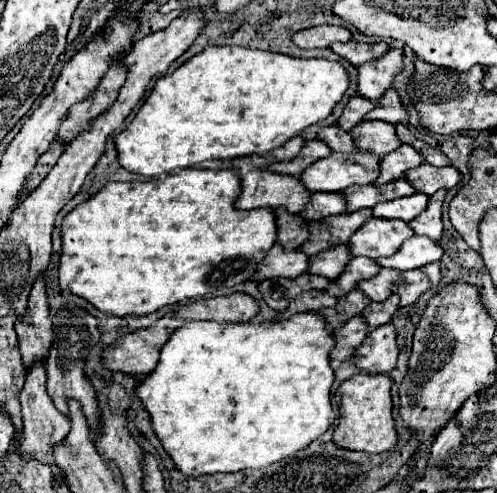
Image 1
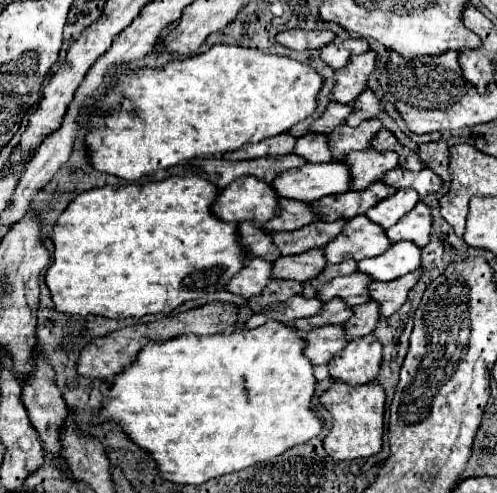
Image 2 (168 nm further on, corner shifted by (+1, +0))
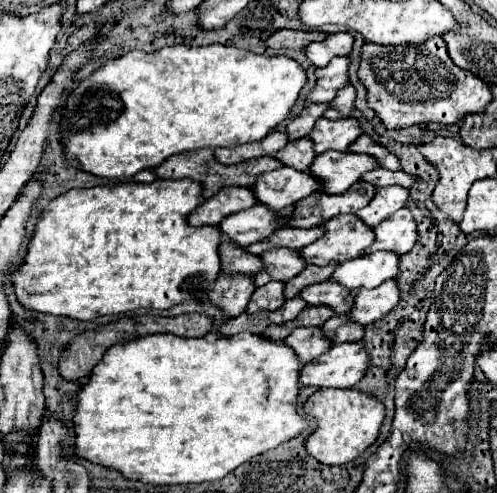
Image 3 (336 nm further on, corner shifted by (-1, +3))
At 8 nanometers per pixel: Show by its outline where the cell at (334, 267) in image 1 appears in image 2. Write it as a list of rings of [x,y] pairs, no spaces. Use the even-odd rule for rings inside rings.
[[[322,249],[304,251],[300,255],[288,255],[276,259],[272,265],[272,279],[292,279],[306,283],[312,277],[316,277],[326,267],[326,259],[322,255]]]

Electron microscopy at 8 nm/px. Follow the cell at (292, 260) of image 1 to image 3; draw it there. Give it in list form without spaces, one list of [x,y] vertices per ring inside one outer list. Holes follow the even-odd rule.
[[[234,274],[234,276],[220,276],[214,284],[214,288],[208,292],[212,304],[220,306],[224,314],[228,316],[238,316],[246,310],[252,292],[256,290],[254,276],[246,274]]]

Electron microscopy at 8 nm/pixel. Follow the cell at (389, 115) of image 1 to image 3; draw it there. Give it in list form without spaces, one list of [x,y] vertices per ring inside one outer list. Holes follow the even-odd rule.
[[[352,84],[342,88],[334,102],[330,102],[330,108],[324,112],[326,118],[348,118],[354,112],[354,100],[356,100],[356,90]]]

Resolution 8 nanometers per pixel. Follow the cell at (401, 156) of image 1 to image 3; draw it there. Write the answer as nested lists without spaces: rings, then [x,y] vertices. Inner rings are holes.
[[[330,150],[318,154],[308,172],[314,172],[314,176],[322,176],[322,180],[326,180],[326,192],[342,194],[352,184],[356,184],[364,172],[370,172],[374,168],[378,168],[378,162],[370,154],[366,156],[356,152]]]

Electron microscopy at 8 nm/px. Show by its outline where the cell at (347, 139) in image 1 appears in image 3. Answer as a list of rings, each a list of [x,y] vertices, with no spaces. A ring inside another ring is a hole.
[[[298,138],[298,140],[286,144],[286,148],[282,148],[276,156],[286,166],[292,166],[292,168],[298,168],[298,170],[306,172],[306,168],[310,168],[314,158],[316,158],[314,142],[310,138]]]

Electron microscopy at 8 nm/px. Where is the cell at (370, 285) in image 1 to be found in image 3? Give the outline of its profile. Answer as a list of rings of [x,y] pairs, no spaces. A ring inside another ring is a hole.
[[[334,280],[318,282],[318,284],[304,288],[300,292],[300,298],[306,300],[310,306],[320,306],[320,304],[330,306],[330,308],[334,308],[336,314],[350,312],[352,306],[354,306],[352,292],[348,288],[344,288],[342,284],[334,282]]]

